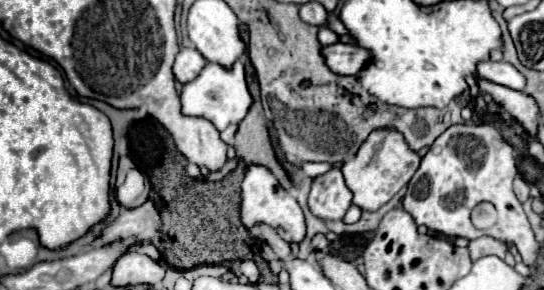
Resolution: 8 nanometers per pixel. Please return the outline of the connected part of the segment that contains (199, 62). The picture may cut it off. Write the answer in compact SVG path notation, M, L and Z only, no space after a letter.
M181 48L179 54L175 56L173 74L181 84L185 84L185 82L193 80L193 76L197 76L197 72L201 72L201 68L205 68L205 64L207 64L207 60L203 58L203 54L197 48Z

